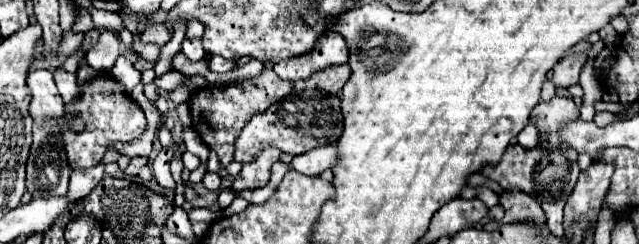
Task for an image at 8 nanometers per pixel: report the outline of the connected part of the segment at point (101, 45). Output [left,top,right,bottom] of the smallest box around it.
[85,31,119,71]

